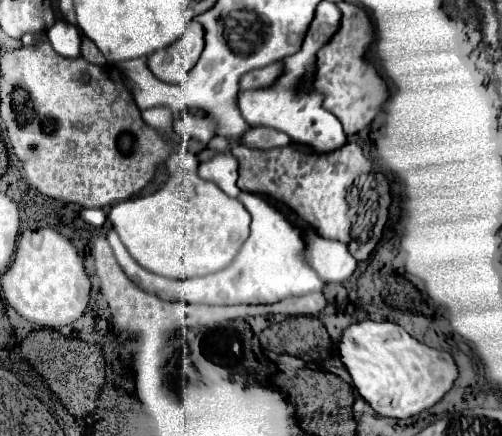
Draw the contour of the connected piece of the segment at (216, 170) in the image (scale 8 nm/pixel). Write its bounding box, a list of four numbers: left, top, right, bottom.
[198,153,240,197]

